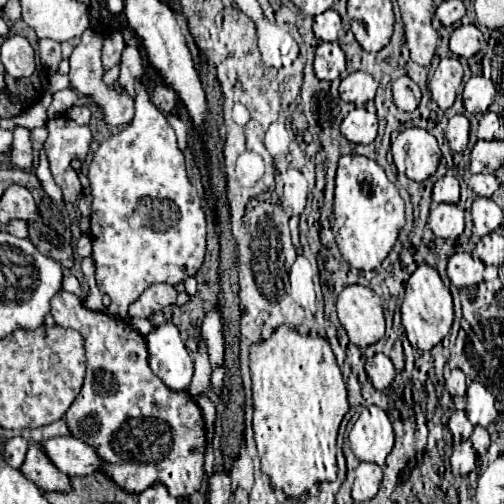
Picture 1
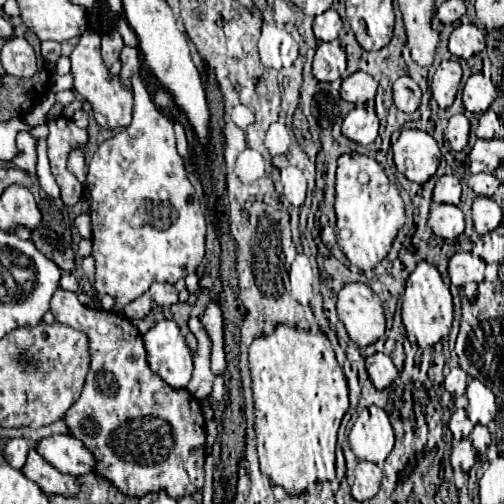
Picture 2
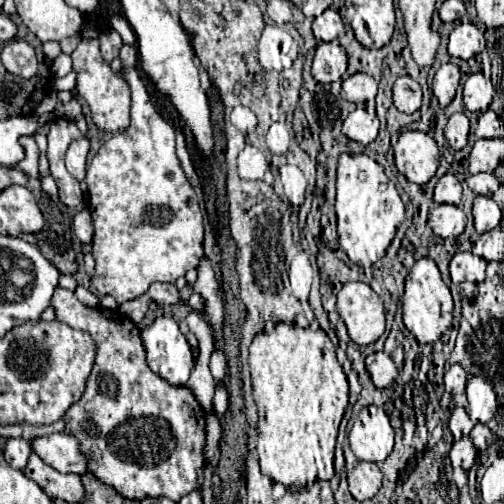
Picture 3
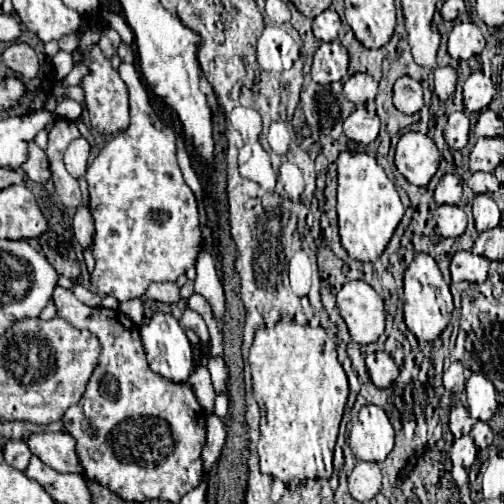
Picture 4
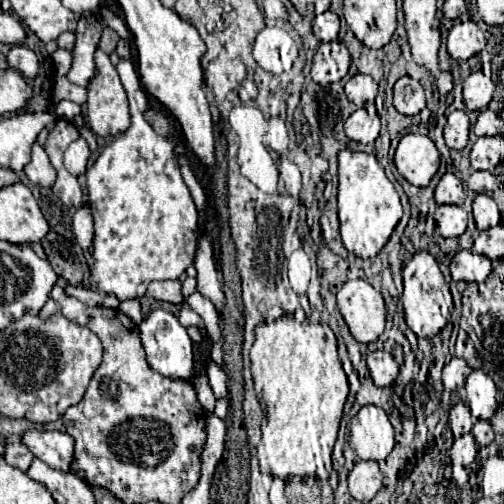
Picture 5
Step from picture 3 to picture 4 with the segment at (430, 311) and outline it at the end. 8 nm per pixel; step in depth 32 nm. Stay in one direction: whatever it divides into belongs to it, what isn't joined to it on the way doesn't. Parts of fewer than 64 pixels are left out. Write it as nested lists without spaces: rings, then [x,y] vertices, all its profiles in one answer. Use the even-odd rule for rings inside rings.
[[[418,254],[404,272],[404,322],[414,332],[418,340],[434,340],[448,326],[454,304],[448,284],[442,278],[442,272],[436,260],[430,254]]]

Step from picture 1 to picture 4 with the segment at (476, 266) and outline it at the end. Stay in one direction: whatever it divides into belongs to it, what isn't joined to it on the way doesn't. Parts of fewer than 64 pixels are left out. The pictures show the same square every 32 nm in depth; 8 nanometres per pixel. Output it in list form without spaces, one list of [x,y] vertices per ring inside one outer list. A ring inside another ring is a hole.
[[[456,252],[452,262],[450,262],[450,272],[452,272],[452,282],[484,282],[488,278],[488,268],[490,260],[484,256],[476,256],[472,252]]]

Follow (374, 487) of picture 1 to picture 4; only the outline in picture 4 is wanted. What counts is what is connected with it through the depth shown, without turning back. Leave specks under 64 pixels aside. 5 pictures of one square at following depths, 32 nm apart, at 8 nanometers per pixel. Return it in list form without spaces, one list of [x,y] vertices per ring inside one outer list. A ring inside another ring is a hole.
[[[358,462],[352,470],[352,474],[348,476],[348,486],[350,486],[350,494],[358,502],[372,500],[382,486],[382,474],[380,474],[378,464],[376,462]]]

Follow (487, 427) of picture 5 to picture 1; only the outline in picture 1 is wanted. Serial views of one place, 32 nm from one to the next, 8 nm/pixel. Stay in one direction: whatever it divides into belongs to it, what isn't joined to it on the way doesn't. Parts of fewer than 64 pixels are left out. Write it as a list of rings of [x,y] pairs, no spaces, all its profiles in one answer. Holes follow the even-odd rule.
[[[476,426],[474,432],[472,432],[472,436],[470,436],[470,440],[472,440],[472,446],[476,448],[476,452],[478,452],[480,456],[486,454],[486,450],[488,450],[488,446],[490,446],[490,434],[488,434],[486,428]]]

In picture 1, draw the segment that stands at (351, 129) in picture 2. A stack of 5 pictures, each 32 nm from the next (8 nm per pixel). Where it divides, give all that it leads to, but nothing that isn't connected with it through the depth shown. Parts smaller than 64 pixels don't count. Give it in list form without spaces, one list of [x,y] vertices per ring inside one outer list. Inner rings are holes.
[[[356,106],[344,118],[340,132],[354,144],[370,144],[374,142],[376,132],[378,132],[378,118],[374,112],[362,106]]]

